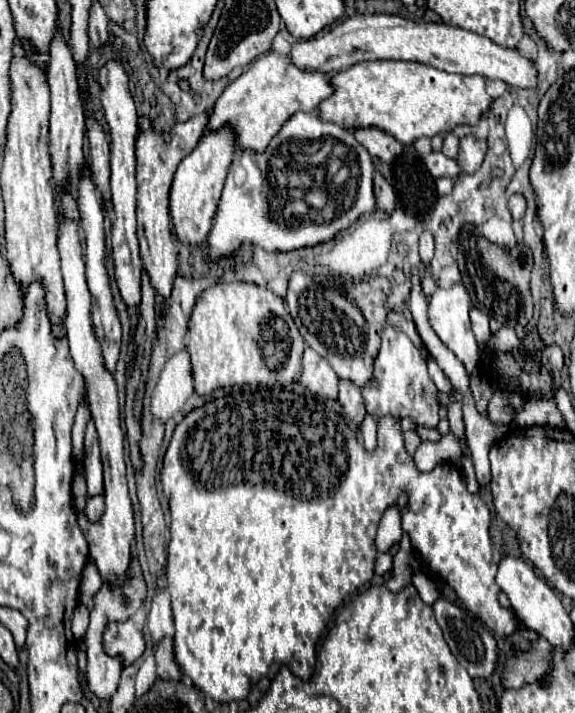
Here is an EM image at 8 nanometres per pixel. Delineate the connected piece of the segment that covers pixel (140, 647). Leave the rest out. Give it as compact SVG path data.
M119 621L119 625L107 625L103 633L103 645L111 657L119 657L123 667L135 663L145 651L145 637L133 621Z

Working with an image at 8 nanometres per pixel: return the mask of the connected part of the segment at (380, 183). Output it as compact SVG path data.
M375 173L375 177L373 177L373 191L375 191L377 209L381 209L385 213L391 213L395 209L395 191L385 181L385 177L381 173Z

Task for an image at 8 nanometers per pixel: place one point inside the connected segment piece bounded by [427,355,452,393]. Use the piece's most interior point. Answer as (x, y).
(442, 383)

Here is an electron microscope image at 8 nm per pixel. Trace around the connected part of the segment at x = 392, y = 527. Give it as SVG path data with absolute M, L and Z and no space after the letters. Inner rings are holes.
M387 509L383 513L383 519L379 523L379 531L377 531L377 539L375 539L375 545L377 545L377 551L385 553L389 551L393 545L397 545L401 541L401 517L399 517L399 511L397 509Z

